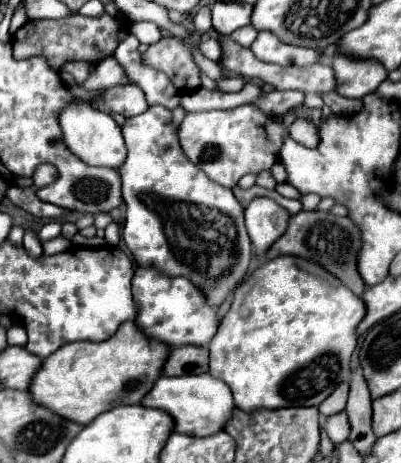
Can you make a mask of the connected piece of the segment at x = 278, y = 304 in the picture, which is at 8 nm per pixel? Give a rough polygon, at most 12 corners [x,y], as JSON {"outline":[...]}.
{"outline":[[302,257],[234,293],[210,373],[236,407],[318,407],[366,305]]}

